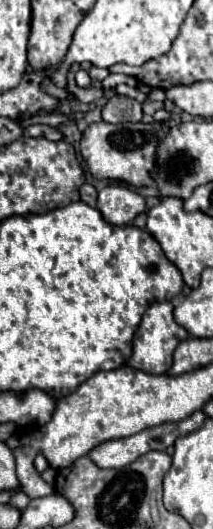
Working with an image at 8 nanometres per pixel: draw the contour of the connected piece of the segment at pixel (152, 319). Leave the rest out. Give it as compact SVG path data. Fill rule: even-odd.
M155 302L143 314L143 320L133 336L133 354L127 360L131 368L143 370L147 374L165 374L173 364L173 352L181 340L189 338L189 332L181 328L173 318L173 304L171 302Z

